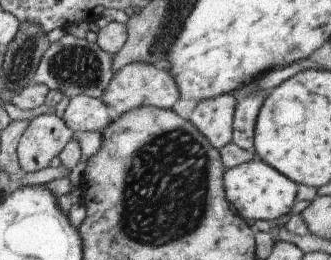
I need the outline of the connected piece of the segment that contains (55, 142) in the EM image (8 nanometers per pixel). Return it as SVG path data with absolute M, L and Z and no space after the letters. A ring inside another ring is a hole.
M57 115L35 116L27 123L16 145L19 167L25 173L33 173L47 167L49 161L59 155L65 143L71 140L73 133Z

